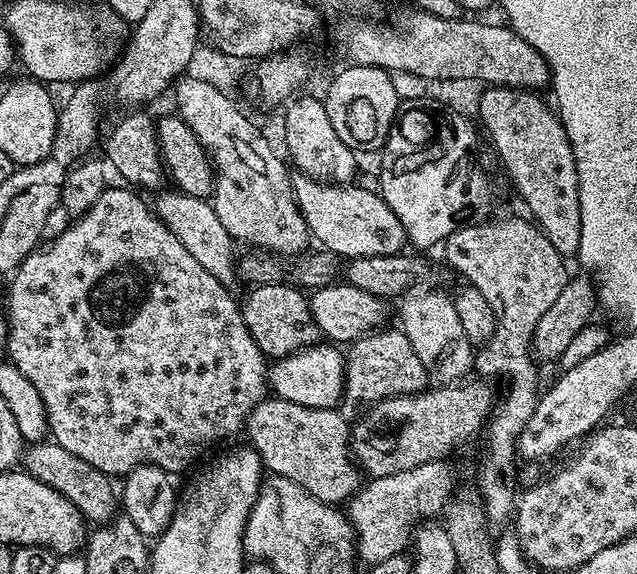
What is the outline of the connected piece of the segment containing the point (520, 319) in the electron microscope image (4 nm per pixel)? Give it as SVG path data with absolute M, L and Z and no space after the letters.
M496 218L469 224L460 227L444 239L442 249L444 258L464 277L463 281L467 285L478 288L482 296L486 296L486 301L490 303L490 308L494 312L494 336L485 346L479 347L474 354L474 370L477 375L485 379L492 380L495 374L505 374L510 378L508 391L504 395L499 395L498 401L492 407L492 412L487 418L486 429L483 431L484 438L484 459L480 462L480 495L479 501L482 503L484 517L487 519L489 527L509 525L514 514L514 503L517 501L517 491L512 491L512 470L511 466L518 462L518 439L522 428L526 428L526 420L534 416L534 408L538 397L536 390L536 374L532 371L534 363L532 350L532 337L538 326L538 320L549 311L551 304L562 293L562 288L570 279L570 271L564 267L565 255L559 254L546 240L546 236L540 231L535 222L524 218Z

